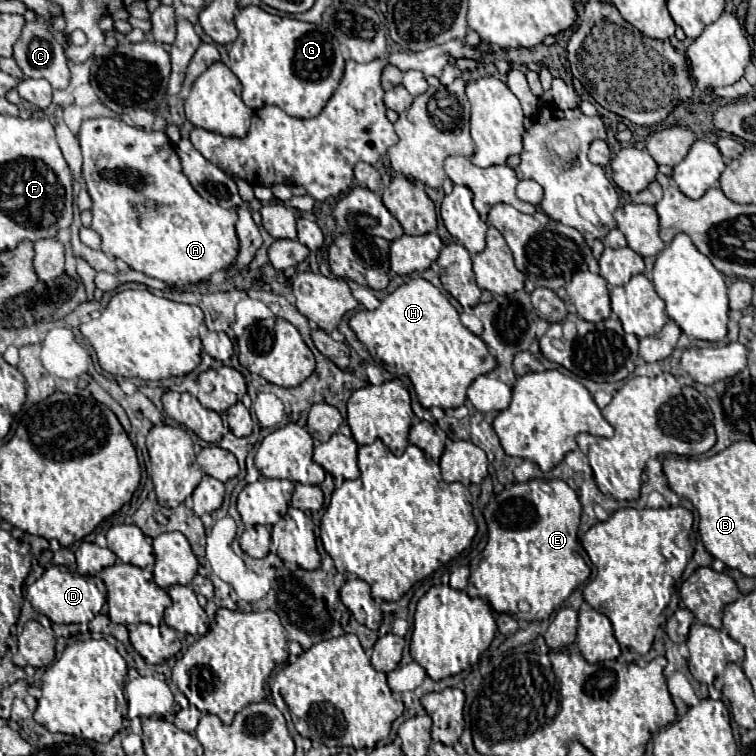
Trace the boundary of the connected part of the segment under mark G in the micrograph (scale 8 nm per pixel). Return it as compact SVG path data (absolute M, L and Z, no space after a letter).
M246 6L236 14L238 38L230 46L230 70L242 84L242 100L252 110L266 104L282 108L294 118L320 114L344 74L340 42L320 24L268 14Z

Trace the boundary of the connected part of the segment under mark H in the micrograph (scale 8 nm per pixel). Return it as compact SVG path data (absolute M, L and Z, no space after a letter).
M412 278L412 280L404 282L392 294L388 294L376 310L356 312L350 320L350 328L354 330L358 340L366 346L366 350L370 352L370 356L374 358L376 364L382 364L388 372L399 374L406 372L410 376L416 396L424 408L438 406L442 410L450 410L450 408L462 406L466 402L468 386L480 374L488 374L498 366L498 360L494 360L494 356L490 356L486 342L482 338L478 338L476 334L472 334L460 322L460 314L448 302L448 298L424 278Z

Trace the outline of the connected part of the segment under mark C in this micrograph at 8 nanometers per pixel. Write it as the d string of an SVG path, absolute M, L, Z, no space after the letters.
M42 22L24 24L14 44L14 60L26 78L44 78L52 88L66 88L70 82L68 60L52 30Z

